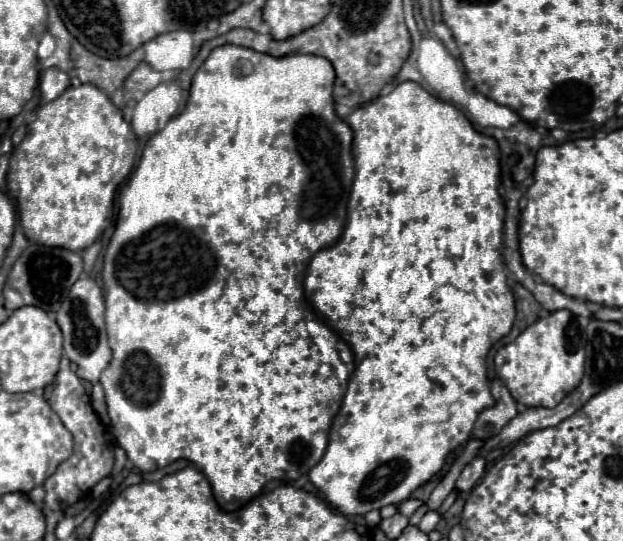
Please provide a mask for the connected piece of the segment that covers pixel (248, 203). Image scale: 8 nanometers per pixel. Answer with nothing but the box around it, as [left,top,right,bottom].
[99,45,355,511]

